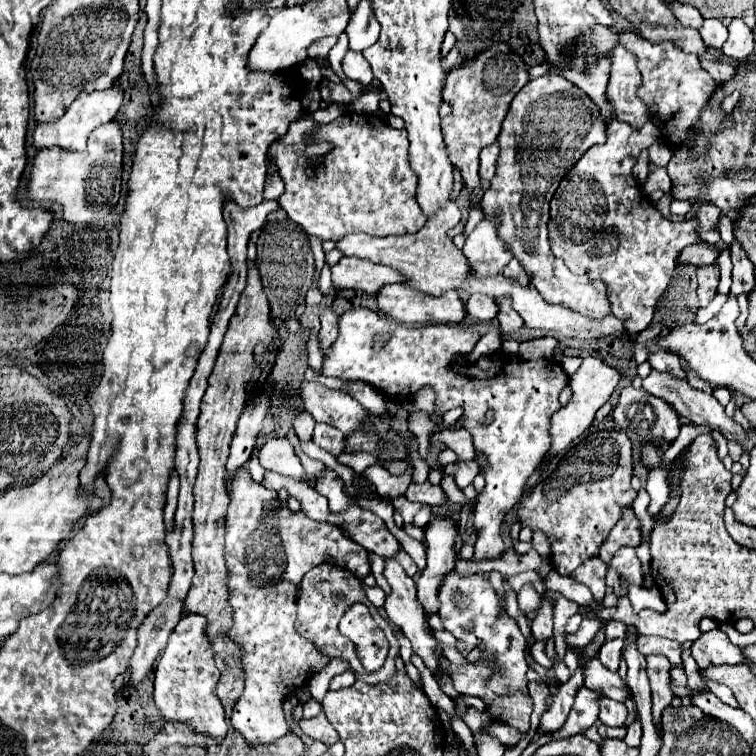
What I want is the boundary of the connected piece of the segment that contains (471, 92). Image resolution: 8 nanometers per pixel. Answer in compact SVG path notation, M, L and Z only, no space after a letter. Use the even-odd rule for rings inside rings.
M495 43L487 51L479 53L475 59L465 61L463 65L453 67L445 77L443 101L451 105L451 115L447 115L443 125L443 137L449 149L449 159L453 167L461 173L461 179L469 193L479 189L479 151L485 145L491 145L501 129L501 121L509 111L509 103L517 91L529 81L529 69L525 61L511 49L509 43Z

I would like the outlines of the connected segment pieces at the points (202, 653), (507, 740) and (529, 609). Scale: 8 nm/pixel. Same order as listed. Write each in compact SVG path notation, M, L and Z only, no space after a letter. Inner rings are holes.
M203 615L181 617L155 667L153 699L157 711L169 723L173 721L185 723L197 735L211 737L217 742L222 741L228 728L224 720L223 706L215 695L219 675L221 671L215 665L213 643L205 631L205 617Z
M493 721L489 732L491 735L495 735L505 746L515 745L521 737L521 733L517 729L499 721Z
M533 583L523 585L523 589L517 595L517 599L519 599L519 607L521 607L523 613L539 613L541 603L543 603L543 597L537 593Z

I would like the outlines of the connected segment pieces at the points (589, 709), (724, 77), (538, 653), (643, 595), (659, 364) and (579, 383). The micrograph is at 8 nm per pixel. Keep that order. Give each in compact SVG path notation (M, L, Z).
M581 687L575 695L575 705L571 707L565 725L551 733L551 739L565 739L577 733L583 733L587 727L591 727L597 721L597 697L599 693L589 691L587 687Z
M709 48L709 50L702 56L699 56L700 63L715 80L717 84L722 84L730 80L736 73L732 64L727 62L717 63L715 57L720 55L721 50Z
M535 641L533 647L531 647L531 655L533 655L533 659L535 659L539 665L543 665L545 669L553 669L553 663L551 663L549 657L545 655L545 641Z
M625 577L619 579L621 581L621 587L627 589L627 597L633 605L633 609L639 613L643 609L653 609L653 611L659 611L659 613L665 613L665 601L659 593L657 587L651 587L651 589L645 589L645 587L637 587L633 583L629 583Z
M651 351L647 361L657 371L671 371L677 377L685 377L685 371L681 369L681 359L677 359L675 355L669 355L669 351Z
M599 357L583 359L577 373L571 375L571 379L569 379L569 387L573 389L571 403L567 407L561 407L551 419L551 437L553 437L553 441L551 441L551 451L547 453L547 459L561 453L573 439L577 439L579 435L583 435L589 429L597 409L603 407L609 401L609 397L615 391L619 379L621 379L619 371L613 369L611 365L607 365L603 359L599 359Z

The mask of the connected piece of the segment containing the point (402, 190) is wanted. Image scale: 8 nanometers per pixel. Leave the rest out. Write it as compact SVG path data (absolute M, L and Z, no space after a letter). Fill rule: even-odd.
M303 113L267 153L269 165L285 183L285 191L277 203L291 221L301 225L309 235L321 239L339 241L345 233L355 231L373 237L417 233L427 219L415 201L417 177L409 167L407 149L409 141L405 129L393 129L377 115L341 115L327 125L319 125L313 121L311 113ZM321 141L331 143L333 149L323 155L323 163L313 165L307 147ZM311 167L313 177L307 175Z

